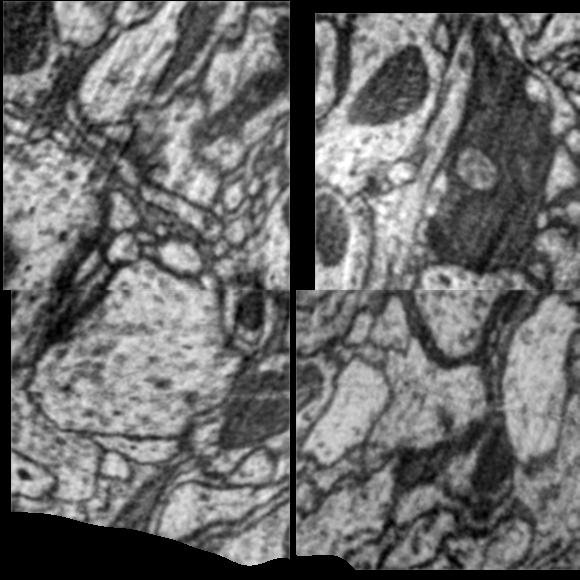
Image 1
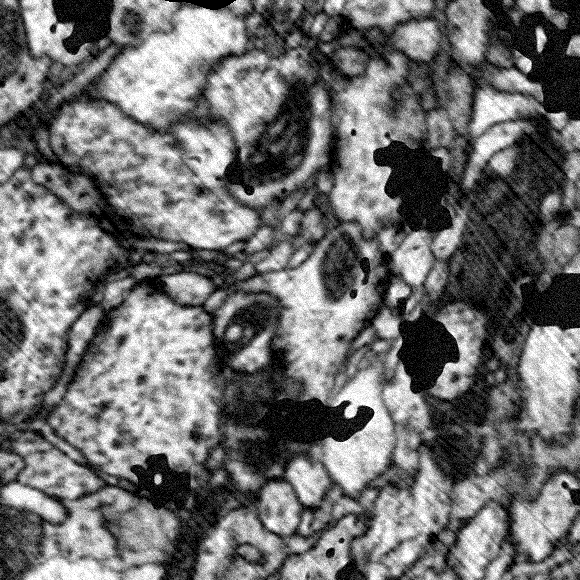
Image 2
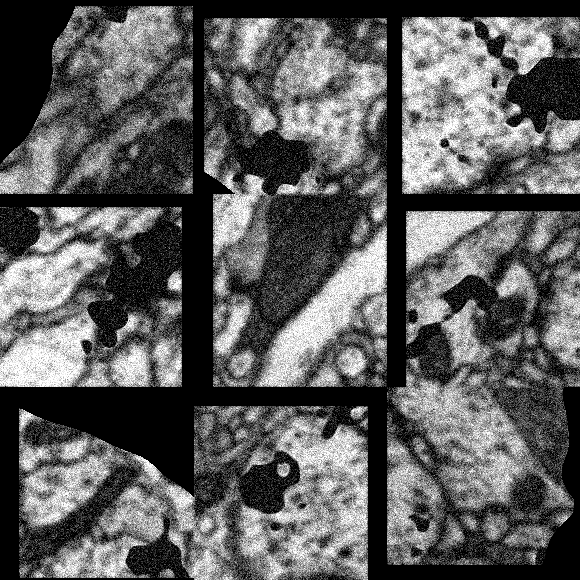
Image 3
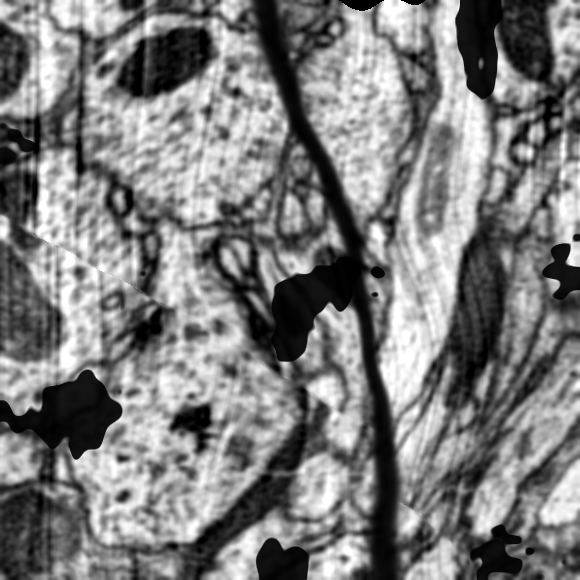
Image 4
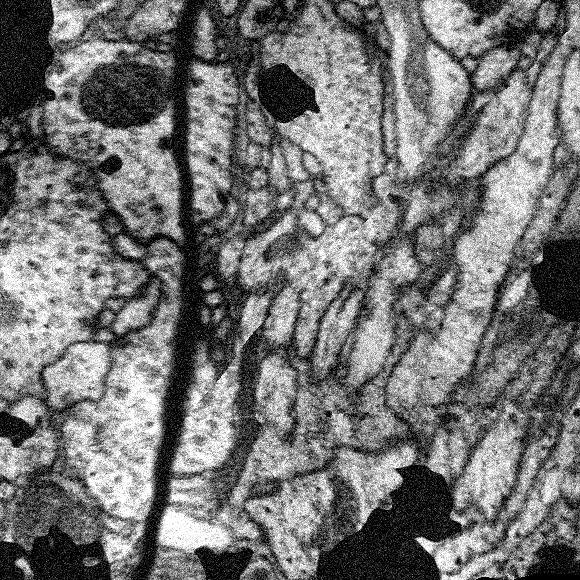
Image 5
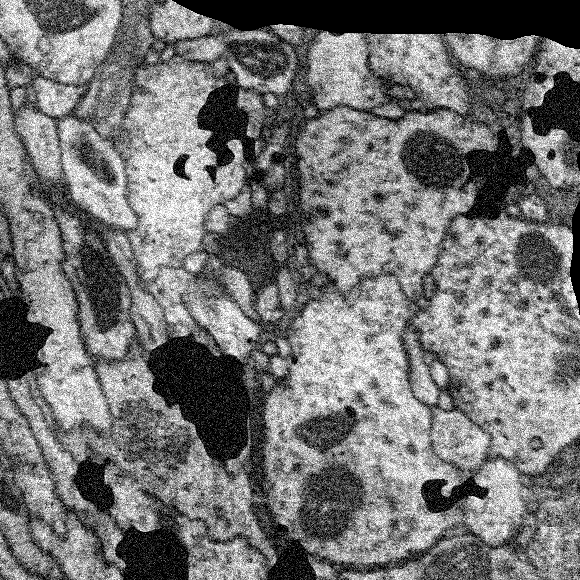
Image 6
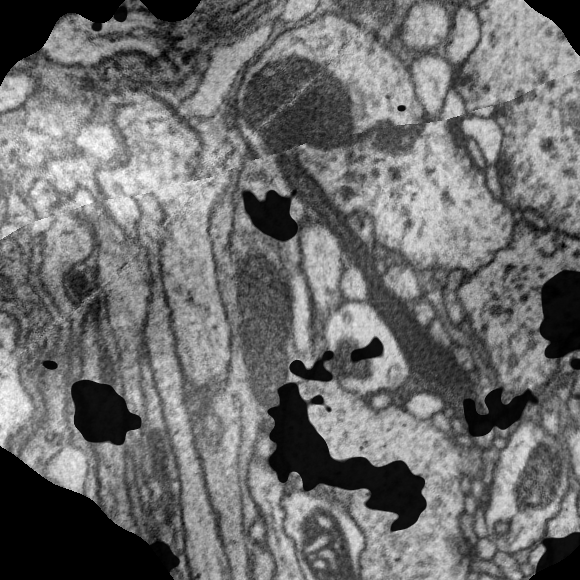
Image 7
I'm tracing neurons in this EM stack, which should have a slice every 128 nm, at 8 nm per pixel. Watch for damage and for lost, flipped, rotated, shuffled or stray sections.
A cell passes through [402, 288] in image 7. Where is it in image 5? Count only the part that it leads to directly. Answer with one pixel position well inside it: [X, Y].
[345, 249]

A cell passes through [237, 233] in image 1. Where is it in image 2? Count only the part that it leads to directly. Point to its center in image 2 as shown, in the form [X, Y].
[276, 263]

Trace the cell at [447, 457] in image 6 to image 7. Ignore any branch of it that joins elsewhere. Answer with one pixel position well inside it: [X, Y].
[431, 77]

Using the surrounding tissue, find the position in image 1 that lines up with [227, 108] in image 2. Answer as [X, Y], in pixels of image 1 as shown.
[228, 41]

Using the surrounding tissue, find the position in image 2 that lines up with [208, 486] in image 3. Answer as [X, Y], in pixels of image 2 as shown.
[284, 146]

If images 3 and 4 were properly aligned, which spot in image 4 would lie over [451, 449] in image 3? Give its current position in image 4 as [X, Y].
[82, 223]

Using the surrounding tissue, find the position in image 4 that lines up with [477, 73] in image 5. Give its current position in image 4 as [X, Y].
[503, 116]

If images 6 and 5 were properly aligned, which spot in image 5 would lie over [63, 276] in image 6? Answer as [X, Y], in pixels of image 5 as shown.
[472, 223]

